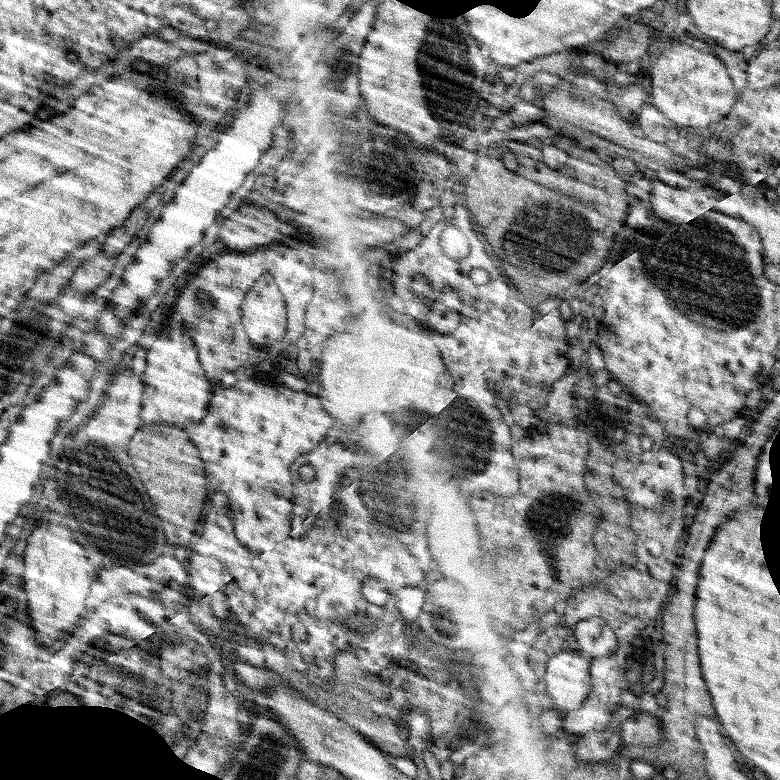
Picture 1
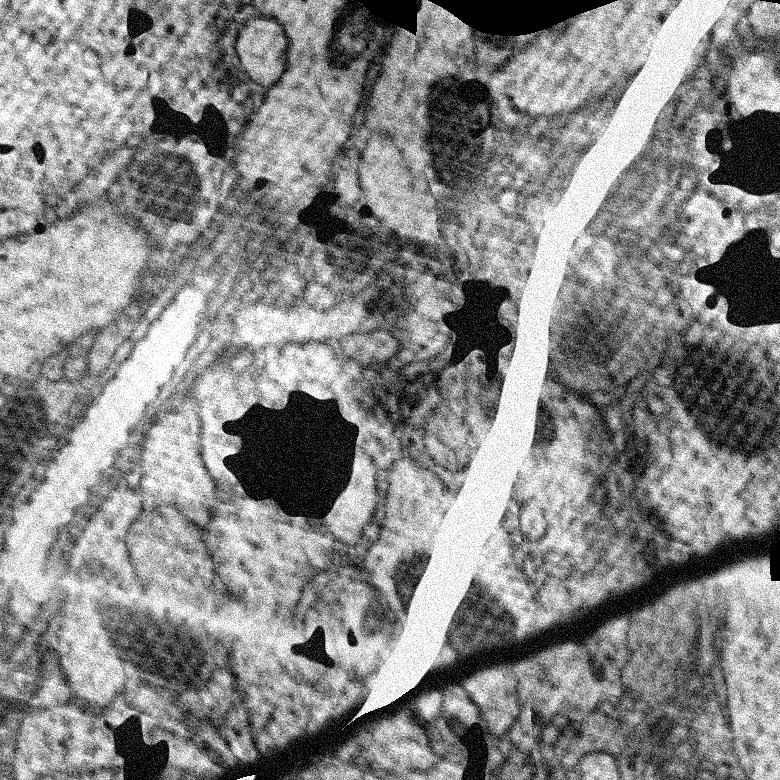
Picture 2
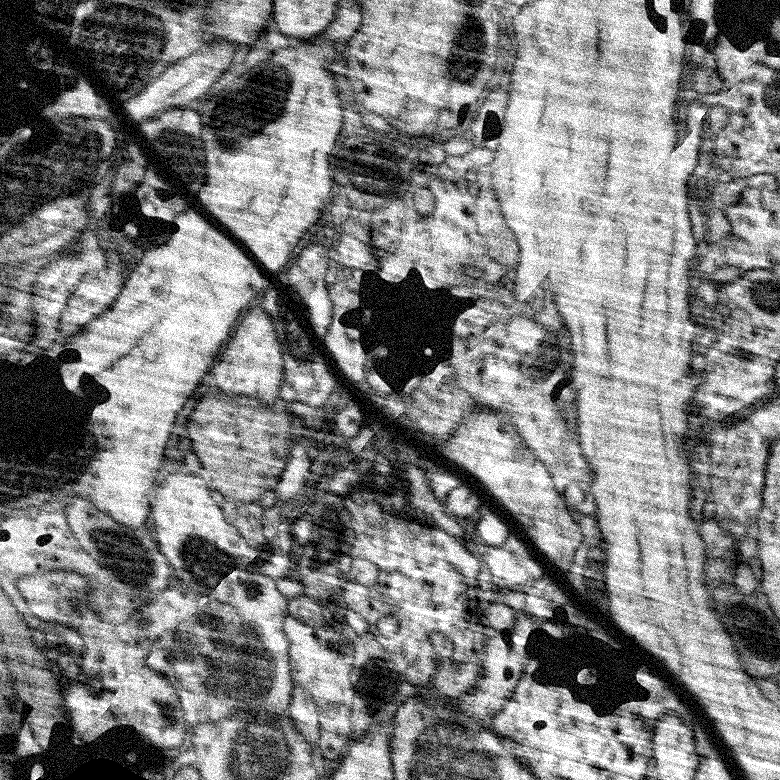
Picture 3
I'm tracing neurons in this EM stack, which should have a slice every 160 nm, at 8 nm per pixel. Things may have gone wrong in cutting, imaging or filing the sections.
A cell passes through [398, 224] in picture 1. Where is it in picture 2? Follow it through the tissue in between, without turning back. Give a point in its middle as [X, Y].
[368, 348]

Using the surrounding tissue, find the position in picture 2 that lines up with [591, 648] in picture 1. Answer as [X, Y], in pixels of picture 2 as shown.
[623, 735]

